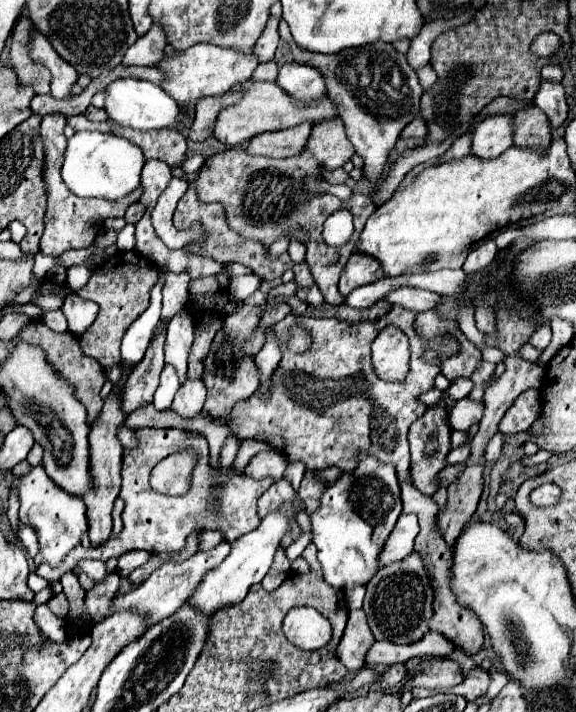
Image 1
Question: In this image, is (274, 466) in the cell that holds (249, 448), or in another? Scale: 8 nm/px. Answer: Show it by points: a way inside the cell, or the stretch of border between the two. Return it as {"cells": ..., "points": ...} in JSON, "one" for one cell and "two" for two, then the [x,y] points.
{"cells":"two","points":[[245,473],[245,469],[250,464],[251,460],[257,454],[260,454],[261,452],[265,451],[276,451],[284,458],[286,462],[289,463]]}

